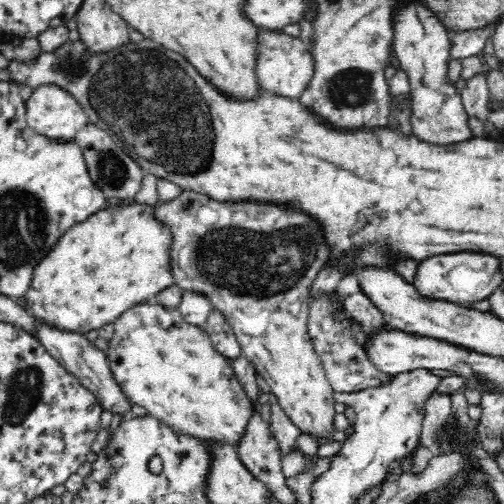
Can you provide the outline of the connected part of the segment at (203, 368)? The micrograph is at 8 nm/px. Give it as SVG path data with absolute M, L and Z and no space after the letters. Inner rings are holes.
M150 301L130 307L115 319L107 346L108 367L130 403L146 408L149 415L166 422L177 433L220 439L237 446L254 407L244 395L230 363L214 349L202 327L186 322L177 308Z

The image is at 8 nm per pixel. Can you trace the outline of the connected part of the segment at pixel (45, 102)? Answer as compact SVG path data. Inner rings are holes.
M56 85L34 89L25 107L28 126L58 143L75 142L78 129L88 120L80 103Z

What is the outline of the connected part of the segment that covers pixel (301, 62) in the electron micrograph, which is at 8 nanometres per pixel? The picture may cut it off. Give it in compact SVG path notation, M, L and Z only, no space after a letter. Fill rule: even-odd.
M259 29L255 38L254 74L259 86L297 100L311 77L313 61L306 42L280 31Z

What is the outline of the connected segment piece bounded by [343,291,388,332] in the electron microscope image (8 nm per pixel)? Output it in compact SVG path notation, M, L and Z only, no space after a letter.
M362 291L346 296L343 299L343 308L364 331L372 332L388 327L383 322L382 313Z

